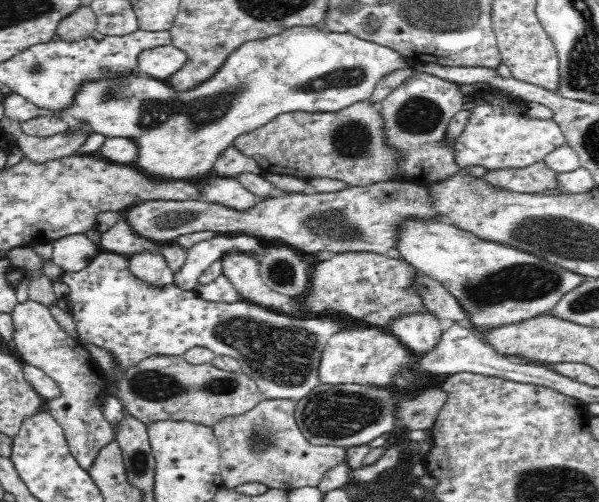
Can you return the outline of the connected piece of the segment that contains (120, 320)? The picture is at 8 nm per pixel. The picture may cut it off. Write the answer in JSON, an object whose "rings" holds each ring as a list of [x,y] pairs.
{"rings":[[[101,251],[101,253],[97,254],[93,258],[93,261],[91,261],[91,263],[89,263],[89,265],[87,265],[87,267],[85,267],[85,269],[82,269],[81,271],[63,272],[61,280],[67,283],[70,289],[66,298],[72,303],[73,309],[71,310],[71,314],[73,316],[73,321],[75,321],[74,325],[76,326],[76,330],[80,335],[80,339],[82,339],[82,341],[92,343],[97,347],[103,348],[111,352],[111,358],[113,358],[113,361],[111,361],[113,362],[113,365],[111,365],[111,373],[103,373],[108,396],[103,399],[102,414],[103,416],[105,416],[105,420],[107,420],[107,422],[111,424],[111,427],[115,429],[115,433],[118,430],[120,423],[124,420],[125,413],[122,401],[117,396],[115,396],[117,395],[120,377],[127,371],[127,369],[132,368],[134,365],[137,365],[145,358],[151,356],[182,356],[185,352],[188,352],[189,349],[195,346],[207,348],[211,351],[214,351],[217,356],[229,356],[235,358],[244,367],[242,372],[256,382],[258,388],[261,390],[261,393],[263,393],[264,396],[267,396],[271,399],[298,401],[301,398],[305,397],[305,395],[309,395],[309,392],[320,384],[319,364],[321,361],[323,350],[325,349],[329,338],[334,333],[343,330],[343,324],[341,324],[341,322],[337,322],[337,320],[333,320],[325,316],[297,318],[295,316],[290,316],[287,314],[278,314],[277,312],[273,312],[271,310],[268,310],[267,308],[262,308],[261,306],[251,304],[249,303],[249,301],[243,299],[239,299],[233,304],[205,301],[204,298],[200,298],[198,295],[196,295],[193,290],[185,291],[181,289],[175,282],[169,283],[169,285],[163,285],[163,287],[151,285],[146,281],[141,281],[140,277],[135,277],[135,275],[131,273],[127,256],[121,253],[115,253],[113,251]]]}

